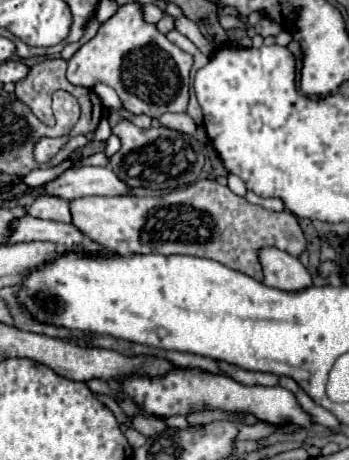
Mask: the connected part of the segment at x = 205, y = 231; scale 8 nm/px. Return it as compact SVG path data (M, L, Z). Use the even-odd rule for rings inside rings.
M200 179L186 189L178 189L170 195L162 197L80 197L70 201L72 223L92 241L120 253L120 255L134 255L134 253L162 253L162 255L194 255L218 261L234 271L240 271L256 281L262 281L262 267L258 263L258 249L260 247L278 247L294 257L306 251L306 237L290 211L268 211L258 205L248 203L244 197L234 195L228 187L220 185L212 179ZM152 217L152 227L144 227L146 221Z

